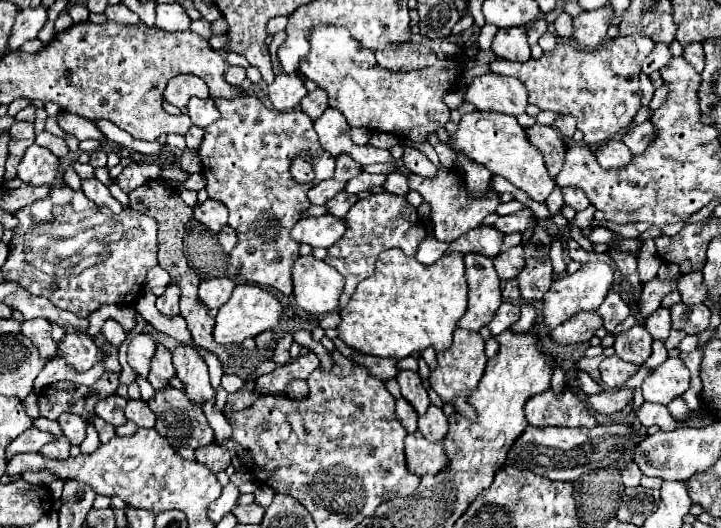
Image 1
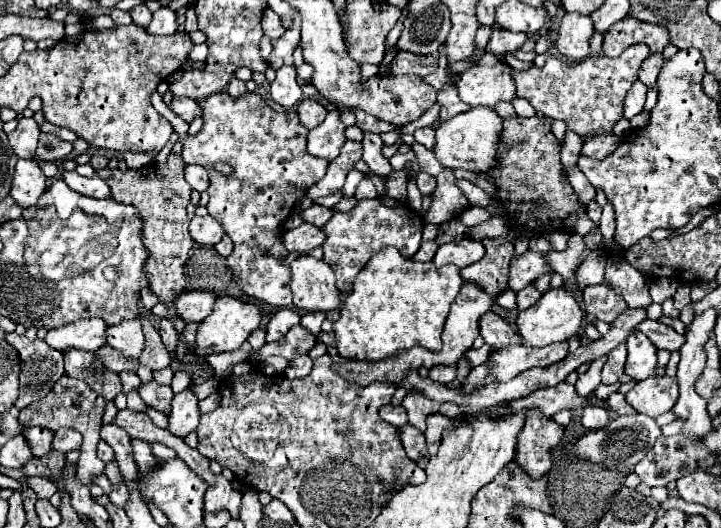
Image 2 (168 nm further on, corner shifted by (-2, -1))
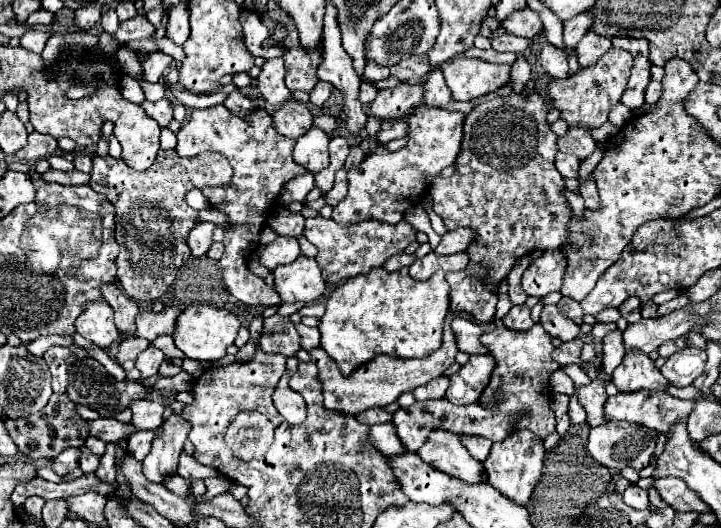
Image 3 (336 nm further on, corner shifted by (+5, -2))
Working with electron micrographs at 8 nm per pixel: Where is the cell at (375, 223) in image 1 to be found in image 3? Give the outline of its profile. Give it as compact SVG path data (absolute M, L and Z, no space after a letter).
M320 214L306 220L304 236L318 248L316 260L322 268L322 276L328 284L338 284L352 276L370 272L374 266L382 266L390 256L402 254L408 244L416 240L416 228L406 220L392 226L378 220L366 220L362 224L340 226L332 218L322 218Z

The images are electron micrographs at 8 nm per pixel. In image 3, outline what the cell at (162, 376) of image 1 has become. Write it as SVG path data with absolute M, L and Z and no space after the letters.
M102 284L102 296L108 304L112 304L116 328L124 332L128 338L134 336L134 318L138 314L138 304L122 294L114 284Z

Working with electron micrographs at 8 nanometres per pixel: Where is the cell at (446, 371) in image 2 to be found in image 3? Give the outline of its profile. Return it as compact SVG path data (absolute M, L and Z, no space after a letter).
M438 376L434 380L430 380L430 384L424 384L420 388L416 388L412 394L416 400L428 400L428 398L440 398L444 396L448 388L448 378L446 376Z

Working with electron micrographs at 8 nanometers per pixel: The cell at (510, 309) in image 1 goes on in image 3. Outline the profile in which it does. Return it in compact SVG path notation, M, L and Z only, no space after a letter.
M456 316L450 326L452 326L452 332L454 332L454 338L456 338L460 352L470 354L470 356L472 354L488 354L488 350L480 344L482 328L476 322Z

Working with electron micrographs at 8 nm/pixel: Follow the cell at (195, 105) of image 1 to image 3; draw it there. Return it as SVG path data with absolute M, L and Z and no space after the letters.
M162 98L162 100L158 100L158 102L148 102L148 100L144 100L140 106L142 106L144 112L146 112L152 120L156 120L162 128L172 122L174 106L172 106L166 98Z

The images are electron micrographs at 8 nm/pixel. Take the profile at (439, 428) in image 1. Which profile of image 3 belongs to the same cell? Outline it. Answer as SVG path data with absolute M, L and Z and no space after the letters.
M444 430L430 432L430 438L418 450L418 456L426 464L430 464L430 466L454 476L454 478L464 480L466 484L484 482L482 462L474 460L468 454L466 446L460 442L460 438L452 432L444 432Z

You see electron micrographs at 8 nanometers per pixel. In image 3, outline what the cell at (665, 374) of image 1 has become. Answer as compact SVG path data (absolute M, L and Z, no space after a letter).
M642 390L632 394L610 396L604 404L604 418L642 424L650 430L668 434L670 424L684 420L694 410L694 402L678 400L668 392Z

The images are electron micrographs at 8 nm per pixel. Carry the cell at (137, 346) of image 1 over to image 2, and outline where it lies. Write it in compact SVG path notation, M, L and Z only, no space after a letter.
M121 321L119 325L111 325L107 329L107 341L115 347L121 355L129 359L139 359L141 351L145 349L145 335L141 331L141 321Z

